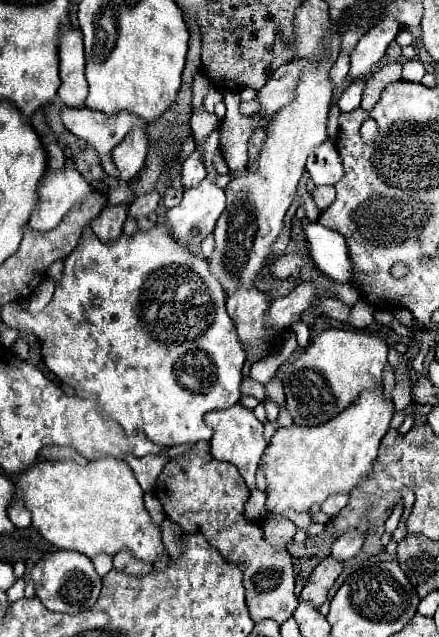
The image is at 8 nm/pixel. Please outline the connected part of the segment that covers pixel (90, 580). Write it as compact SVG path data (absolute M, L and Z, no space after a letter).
M56 550L52 552L52 556L44 556L44 560L40 560L32 568L32 582L40 602L48 610L64 614L80 614L84 610L90 610L98 600L102 586L100 576L96 574L90 558L72 550Z

